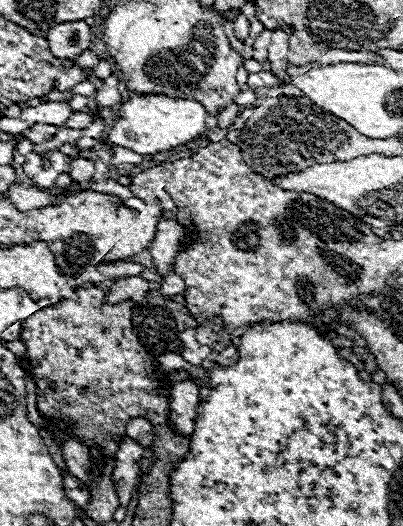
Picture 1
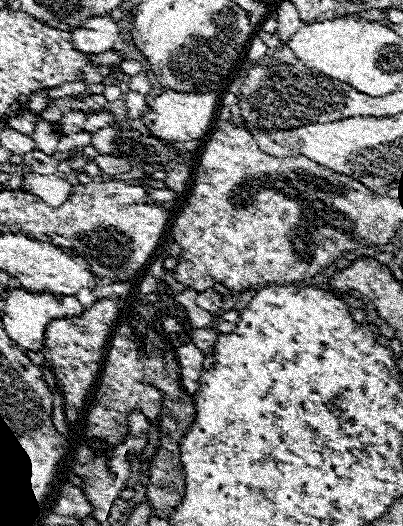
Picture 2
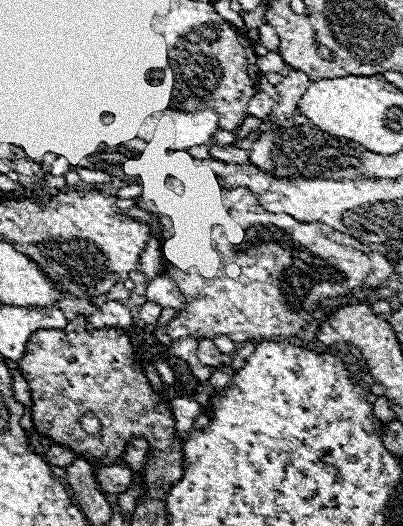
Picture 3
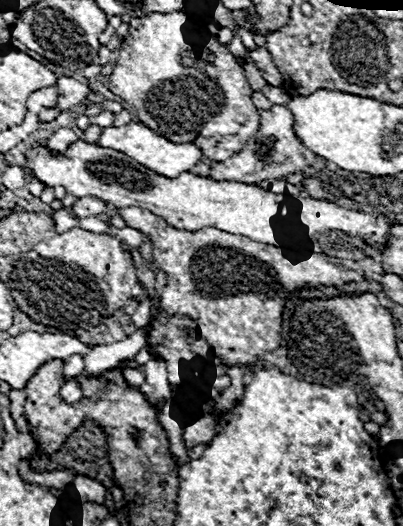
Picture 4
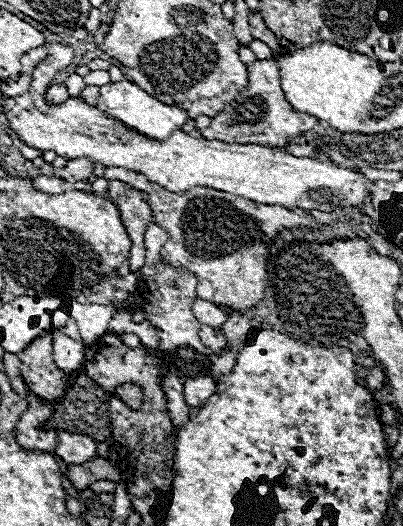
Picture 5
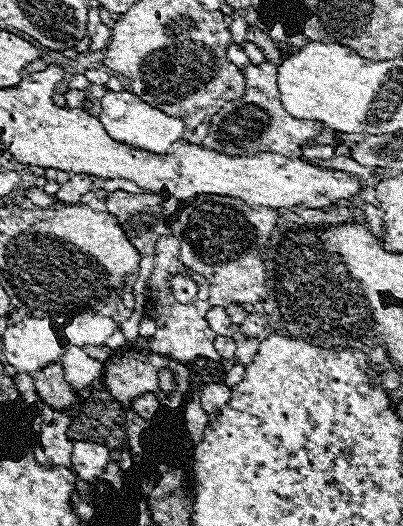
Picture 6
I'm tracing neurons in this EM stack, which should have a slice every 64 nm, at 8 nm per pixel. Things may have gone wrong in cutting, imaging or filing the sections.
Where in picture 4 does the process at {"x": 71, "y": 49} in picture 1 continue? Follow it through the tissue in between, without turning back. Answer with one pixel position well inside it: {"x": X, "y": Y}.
{"x": 70, "y": 92}

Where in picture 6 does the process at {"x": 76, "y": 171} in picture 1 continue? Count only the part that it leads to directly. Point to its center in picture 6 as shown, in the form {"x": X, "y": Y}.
{"x": 71, "y": 192}

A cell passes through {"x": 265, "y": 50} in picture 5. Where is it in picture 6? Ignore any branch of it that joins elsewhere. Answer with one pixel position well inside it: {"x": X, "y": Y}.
{"x": 254, "y": 55}

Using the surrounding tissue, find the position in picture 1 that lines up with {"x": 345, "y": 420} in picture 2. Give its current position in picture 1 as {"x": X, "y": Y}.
{"x": 334, "y": 456}

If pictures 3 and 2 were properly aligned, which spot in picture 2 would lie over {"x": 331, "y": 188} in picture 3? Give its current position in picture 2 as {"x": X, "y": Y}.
{"x": 329, "y": 129}

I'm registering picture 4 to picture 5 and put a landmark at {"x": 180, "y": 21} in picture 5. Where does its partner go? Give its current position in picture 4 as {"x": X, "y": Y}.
{"x": 189, "y": 60}

